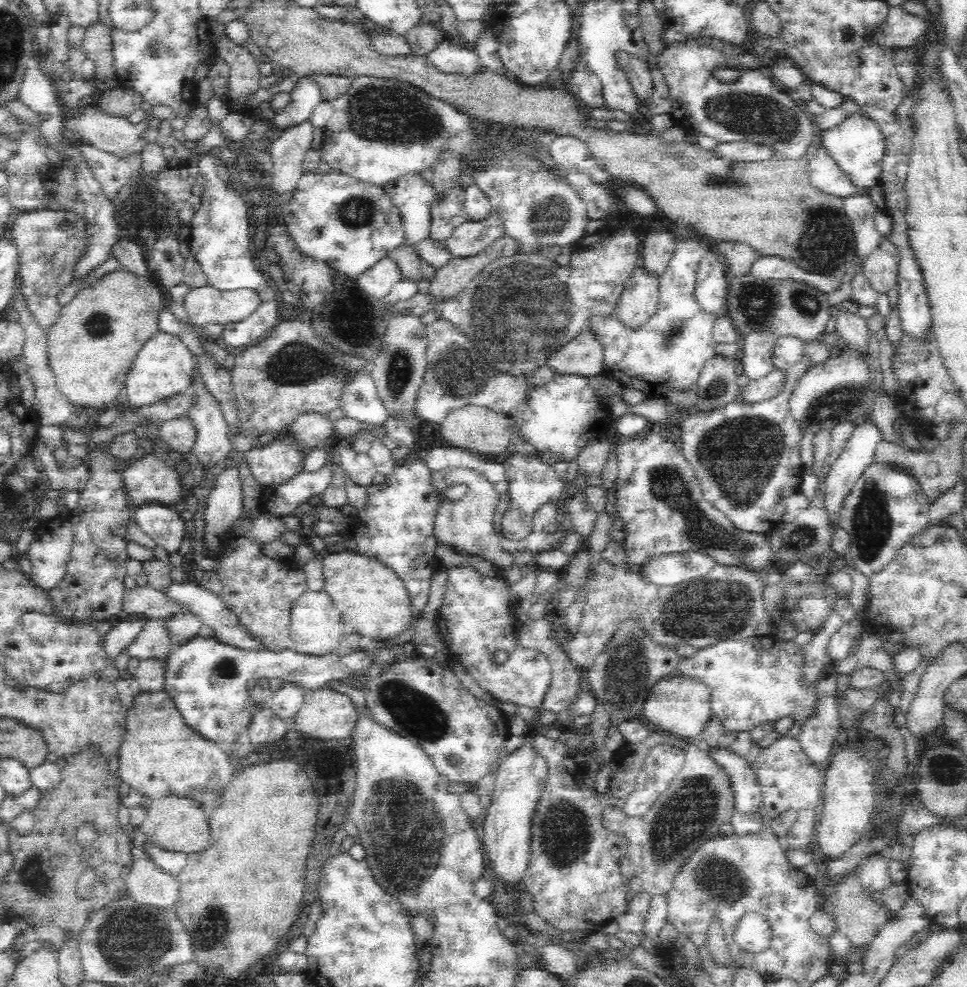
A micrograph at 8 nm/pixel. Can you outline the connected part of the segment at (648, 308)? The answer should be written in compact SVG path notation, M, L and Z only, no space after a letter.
M642 264L632 272L616 308L616 315L626 325L641 325L656 312L662 288L660 278Z

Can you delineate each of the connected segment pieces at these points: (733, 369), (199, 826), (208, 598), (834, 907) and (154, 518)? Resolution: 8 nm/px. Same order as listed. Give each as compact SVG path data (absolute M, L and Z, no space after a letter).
M720 356L708 359L698 380L698 400L690 411L709 411L741 399L741 386L736 383L740 372L738 356Z
M172 796L151 801L148 810L145 810L144 823L138 830L144 833L150 842L166 850L194 855L204 852L210 846L210 828L206 820L208 819L202 807L193 800Z
M191 582L190 584L172 584L167 591L176 599L176 601L180 601L180 603L186 607L186 610L200 616L202 622L206 626L212 628L215 637L220 639L220 641L244 650L264 652L264 650L268 649L268 646L264 645L264 641L252 635L250 627L241 622L240 617L236 615L236 612L226 607L226 601L220 597L220 594L218 594L214 588L204 589L200 586L199 582Z
M855 874L844 876L838 882L828 897L827 906L834 917L837 931L846 936L856 948L872 944L872 940L891 917L891 912L881 901L875 901L870 896L864 895L863 886Z
M157 504L142 506L134 514L134 521L152 540L156 541L158 547L165 548L170 554L177 552L184 536L183 521L179 517L177 508L166 508Z

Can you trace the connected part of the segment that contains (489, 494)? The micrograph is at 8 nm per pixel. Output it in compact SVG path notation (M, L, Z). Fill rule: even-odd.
M452 467L434 471L432 474L435 486L439 488L442 495L442 506L436 518L434 534L437 542L451 546L455 551L464 550L465 554L481 556L484 560L491 562L499 571L513 562L511 553L502 550L497 539L496 528L494 528L494 516L500 502L498 488L488 480L484 474L468 467ZM463 485L467 487L467 494L460 502L448 502L443 500L444 488L448 486Z

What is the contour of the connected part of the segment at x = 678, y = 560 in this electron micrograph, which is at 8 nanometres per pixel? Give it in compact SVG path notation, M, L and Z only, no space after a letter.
M699 552L664 554L643 567L646 578L658 586L676 586L708 574L717 564Z

